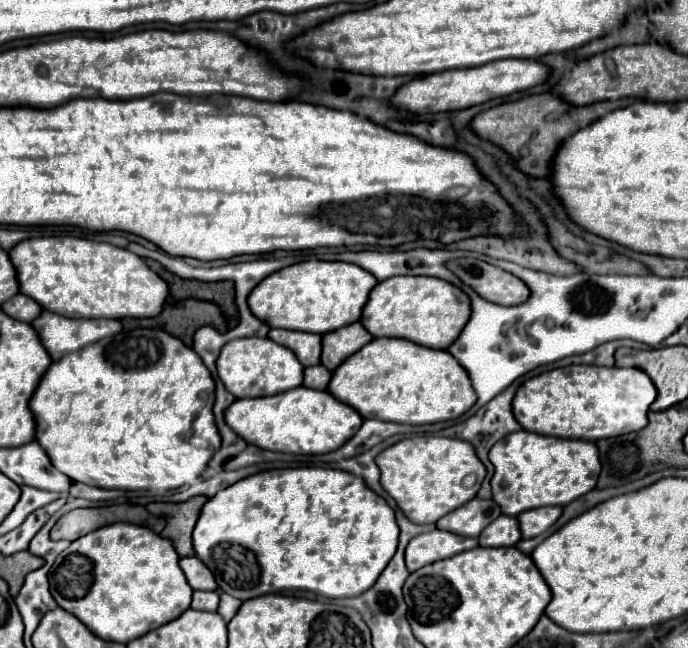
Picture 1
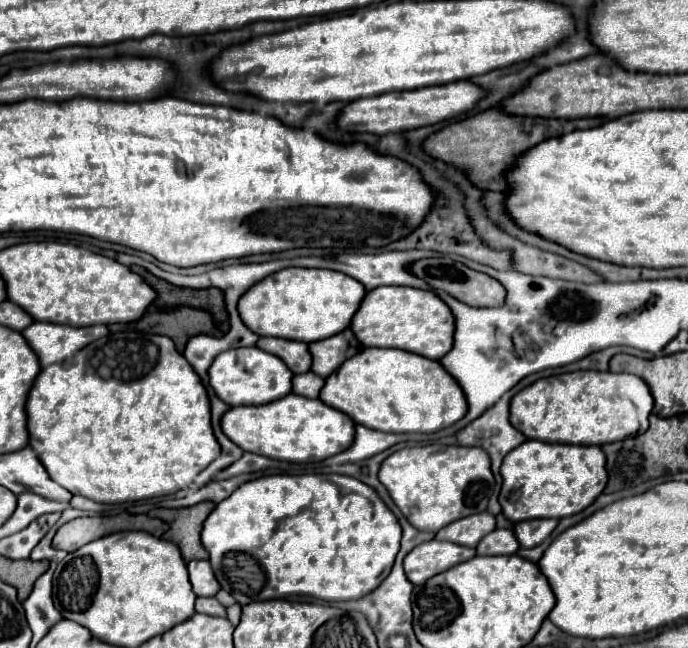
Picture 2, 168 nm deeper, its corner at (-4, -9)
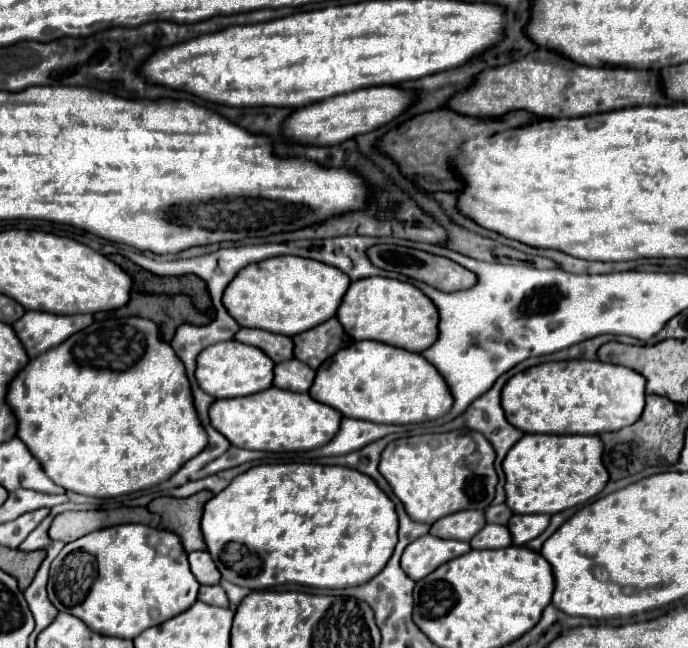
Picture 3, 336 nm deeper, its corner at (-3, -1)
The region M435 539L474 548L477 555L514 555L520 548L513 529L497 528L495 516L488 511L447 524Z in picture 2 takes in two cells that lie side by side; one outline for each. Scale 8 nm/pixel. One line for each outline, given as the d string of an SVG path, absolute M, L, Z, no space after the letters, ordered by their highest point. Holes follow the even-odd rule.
M480 512L455 520L435 534L435 539L476 549L480 540L496 529L497 521L490 512Z
M496 527L480 540L475 550L477 555L500 556L517 554L519 548L513 529Z

